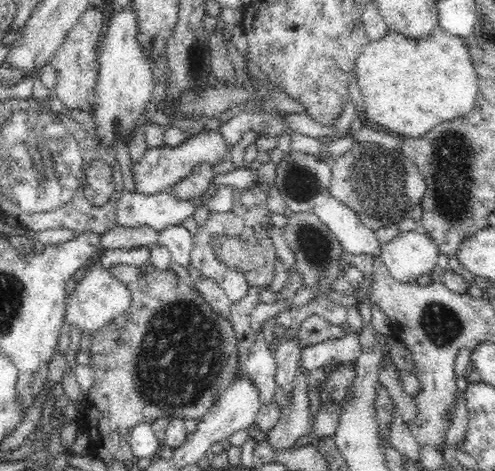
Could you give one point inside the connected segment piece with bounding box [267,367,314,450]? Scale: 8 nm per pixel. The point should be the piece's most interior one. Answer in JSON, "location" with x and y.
{"location":[296,420]}

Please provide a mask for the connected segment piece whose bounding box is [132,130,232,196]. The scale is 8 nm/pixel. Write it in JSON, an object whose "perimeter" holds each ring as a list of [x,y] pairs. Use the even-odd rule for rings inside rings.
{"perimeter":[[[204,130],[193,135],[190,140],[186,140],[184,144],[176,147],[147,149],[141,159],[132,166],[135,191],[150,196],[158,194],[160,191],[170,190],[171,186],[186,178],[199,164],[207,162],[215,165],[230,156],[232,146],[224,141],[218,130]]]}

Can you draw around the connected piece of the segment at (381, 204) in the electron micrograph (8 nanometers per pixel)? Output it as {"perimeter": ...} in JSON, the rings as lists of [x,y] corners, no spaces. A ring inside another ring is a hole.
{"perimeter":[[[370,142],[357,143],[332,162],[329,188],[332,198],[348,205],[364,226],[375,231],[406,218],[411,208],[421,202],[425,190],[424,175],[400,150],[387,150]]]}

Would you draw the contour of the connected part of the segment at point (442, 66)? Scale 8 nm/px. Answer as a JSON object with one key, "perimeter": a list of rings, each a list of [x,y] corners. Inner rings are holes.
{"perimeter":[[[436,27],[428,36],[416,40],[396,32],[366,43],[357,58],[355,76],[362,94],[365,120],[395,136],[421,138],[437,124],[464,117],[473,108],[479,94],[479,76],[464,37],[457,37]]]}

